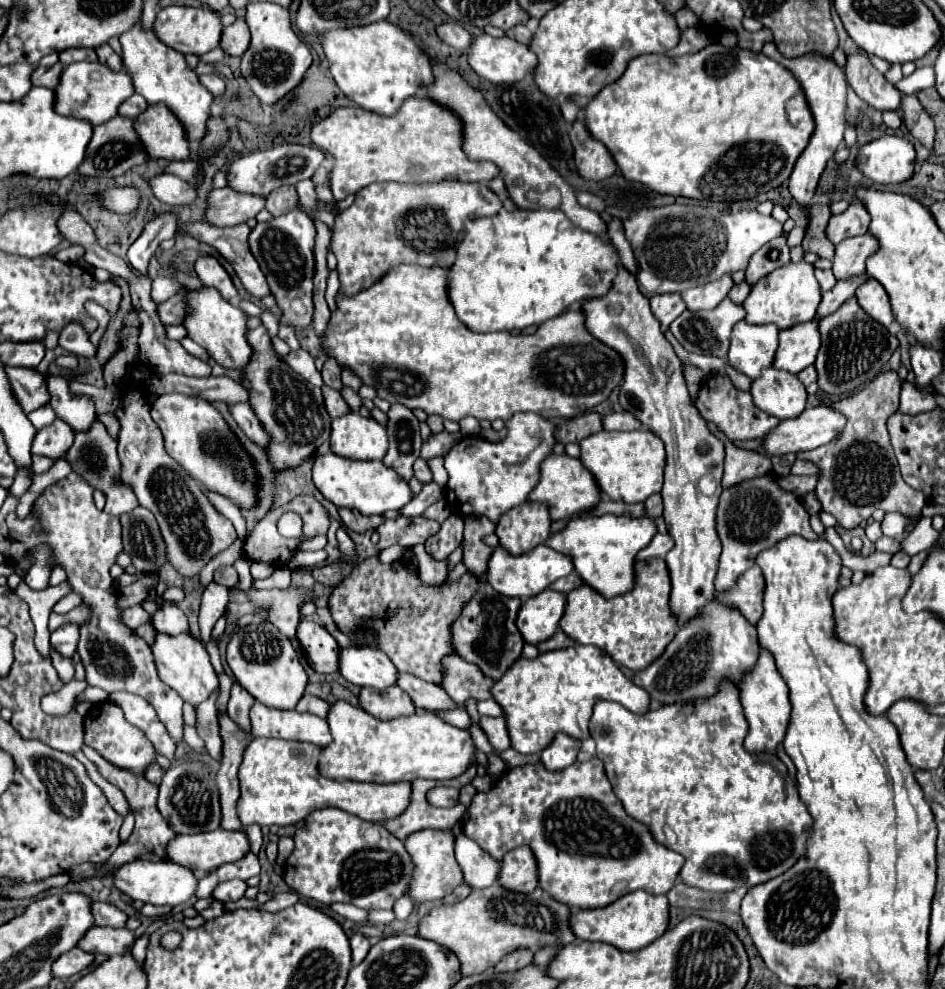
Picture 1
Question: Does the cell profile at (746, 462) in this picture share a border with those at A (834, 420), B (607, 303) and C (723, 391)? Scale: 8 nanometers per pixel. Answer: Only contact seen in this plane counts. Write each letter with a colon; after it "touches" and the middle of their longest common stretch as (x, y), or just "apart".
A: touches (765, 453)
B: touches (723, 450)
C: touches (720, 430)

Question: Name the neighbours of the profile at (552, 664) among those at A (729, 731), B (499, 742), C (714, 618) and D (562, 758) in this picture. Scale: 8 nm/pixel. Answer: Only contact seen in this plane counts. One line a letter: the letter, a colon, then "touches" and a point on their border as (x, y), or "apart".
A: touches (612, 701)
B: touches (508, 731)
C: touches (641, 687)
D: touches (561, 733)

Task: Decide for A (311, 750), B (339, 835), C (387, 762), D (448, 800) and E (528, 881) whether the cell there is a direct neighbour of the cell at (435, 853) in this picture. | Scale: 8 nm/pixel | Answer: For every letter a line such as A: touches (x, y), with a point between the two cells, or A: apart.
A: apart
B: touches (413, 865)
C: apart
D: apart
E: apart

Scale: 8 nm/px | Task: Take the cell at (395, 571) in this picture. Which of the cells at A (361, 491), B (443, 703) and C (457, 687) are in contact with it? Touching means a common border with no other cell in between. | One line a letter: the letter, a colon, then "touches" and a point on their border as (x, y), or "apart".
A: apart
B: touches (421, 679)
C: touches (444, 668)

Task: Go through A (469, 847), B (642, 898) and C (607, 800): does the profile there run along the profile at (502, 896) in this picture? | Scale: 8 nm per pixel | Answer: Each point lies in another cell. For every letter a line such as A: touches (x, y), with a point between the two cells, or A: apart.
A: touches (485, 887)
B: touches (570, 926)
C: touches (554, 898)

